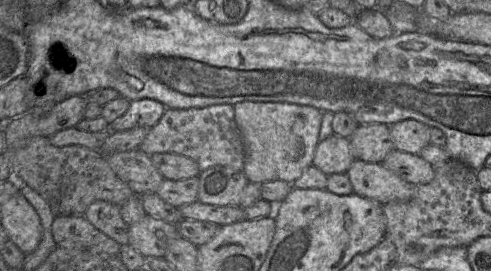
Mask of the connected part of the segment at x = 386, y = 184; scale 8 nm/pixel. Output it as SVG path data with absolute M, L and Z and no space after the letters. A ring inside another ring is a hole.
M356 159L347 171L354 193L379 202L408 201L414 185L387 169L382 163L369 163Z

